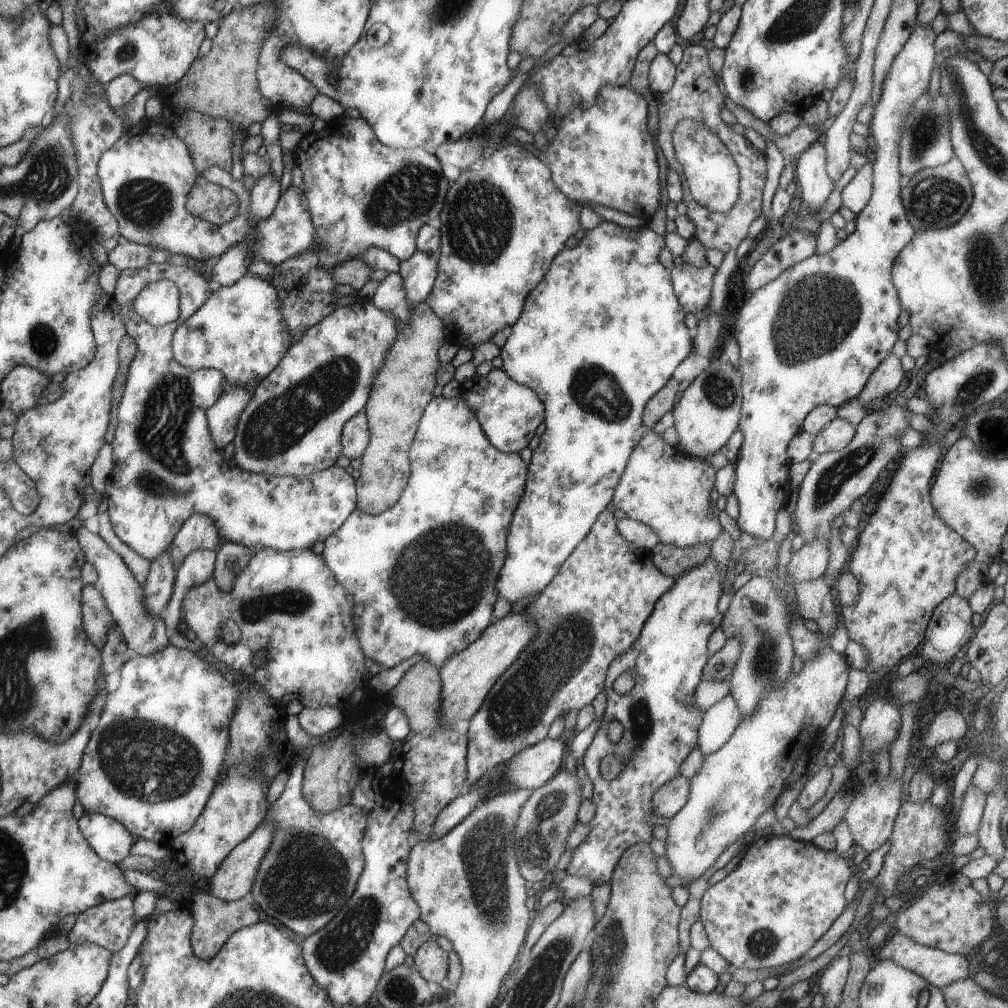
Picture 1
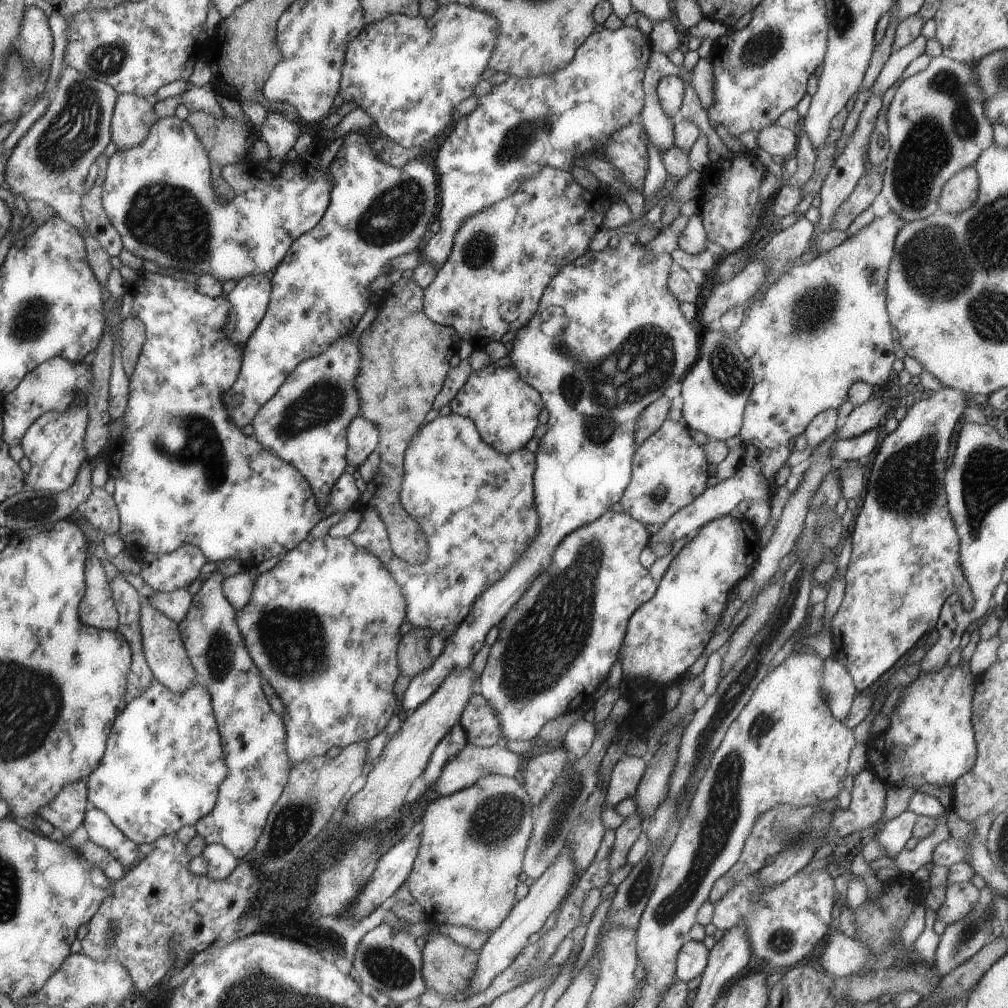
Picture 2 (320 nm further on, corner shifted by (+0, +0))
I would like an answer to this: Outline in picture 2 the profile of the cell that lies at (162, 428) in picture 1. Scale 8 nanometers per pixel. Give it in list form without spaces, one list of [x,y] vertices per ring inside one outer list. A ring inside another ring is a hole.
[[[142,270],[134,284],[128,286],[128,292],[134,296],[134,306],[130,308],[130,314],[136,315],[145,324],[147,339],[141,356],[137,360],[136,370],[129,378],[129,399],[122,418],[124,425],[122,436],[120,440],[110,444],[111,452],[108,453],[108,459],[105,460],[109,467],[109,476],[114,477],[115,480],[113,497],[119,510],[119,533],[124,539],[126,551],[140,562],[149,554],[170,554],[181,546],[194,545],[201,549],[210,561],[220,563],[222,560],[238,560],[244,571],[248,571],[264,560],[277,554],[286,554],[304,542],[304,538],[308,536],[314,522],[318,522],[324,516],[324,511],[347,510],[348,512],[350,510],[350,506],[360,496],[358,488],[354,484],[353,475],[343,474],[333,487],[326,504],[318,504],[316,497],[313,496],[312,486],[304,480],[298,468],[267,449],[253,434],[244,434],[242,427],[239,427],[231,419],[231,412],[227,408],[224,398],[226,392],[239,378],[243,351],[230,340],[229,334],[225,331],[230,320],[231,304],[224,294],[221,297],[209,297],[203,294],[194,283],[180,282],[180,280],[168,278],[168,275],[148,273],[146,270]]]

